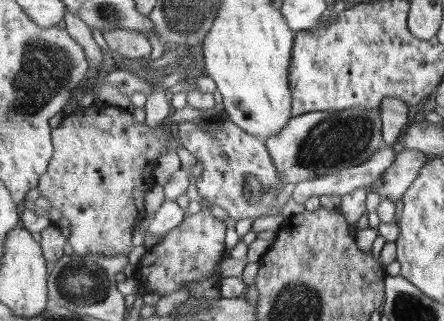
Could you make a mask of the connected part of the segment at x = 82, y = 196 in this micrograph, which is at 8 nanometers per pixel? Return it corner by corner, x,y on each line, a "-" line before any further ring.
96,102
88,108
78,108
75,112
69,114
62,124
58,128
53,130
53,144
54,144
54,156
50,161
48,170
40,176
40,182
38,182
39,196
44,197
49,201
51,206
57,208
62,212
62,216
70,222
70,237
69,244
73,249
74,254
76,255
88,255
89,253
98,253
99,255
105,257
115,257
118,255
128,255
130,256
130,251
134,251
134,245
132,245
132,231
134,226
140,222
146,215
146,192
152,190
152,186
156,184
156,178
154,178
154,168
156,168
156,163
158,156
167,149
174,150
178,146
182,146
181,140
178,138
178,135
175,133
174,128
166,128
163,124
160,124
160,127
156,130
152,130
146,122
140,123
136,121
133,114
122,110
119,107
110,107
107,104

